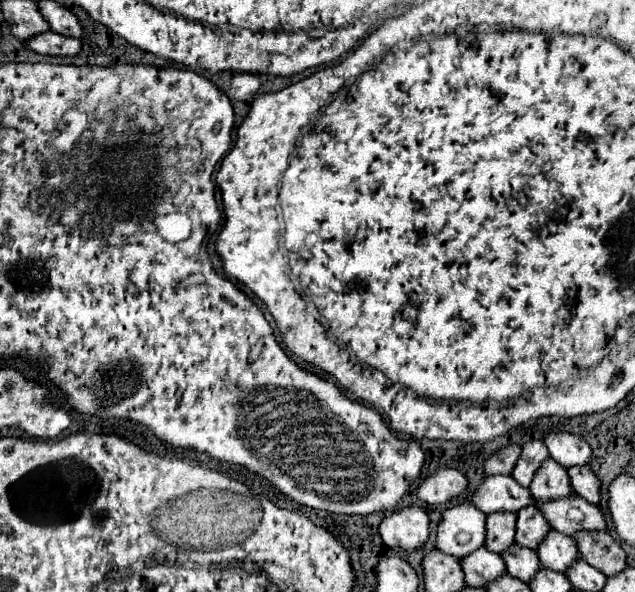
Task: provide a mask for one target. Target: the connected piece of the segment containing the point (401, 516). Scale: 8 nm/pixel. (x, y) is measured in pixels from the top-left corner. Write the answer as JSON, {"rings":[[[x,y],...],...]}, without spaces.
{"rings":[[[410,504],[386,514],[378,526],[378,532],[386,546],[396,546],[412,552],[426,542],[428,526],[428,514],[420,506]]]}

